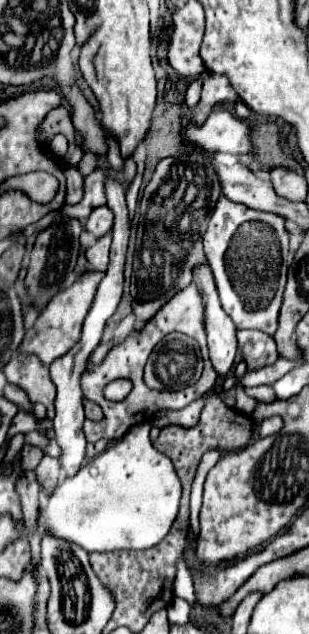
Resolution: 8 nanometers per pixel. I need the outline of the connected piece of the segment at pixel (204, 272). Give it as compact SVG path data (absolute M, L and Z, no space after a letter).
M208 264L198 266L194 270L194 280L204 296L210 360L218 374L228 374L236 358L236 326L220 306L216 284Z

